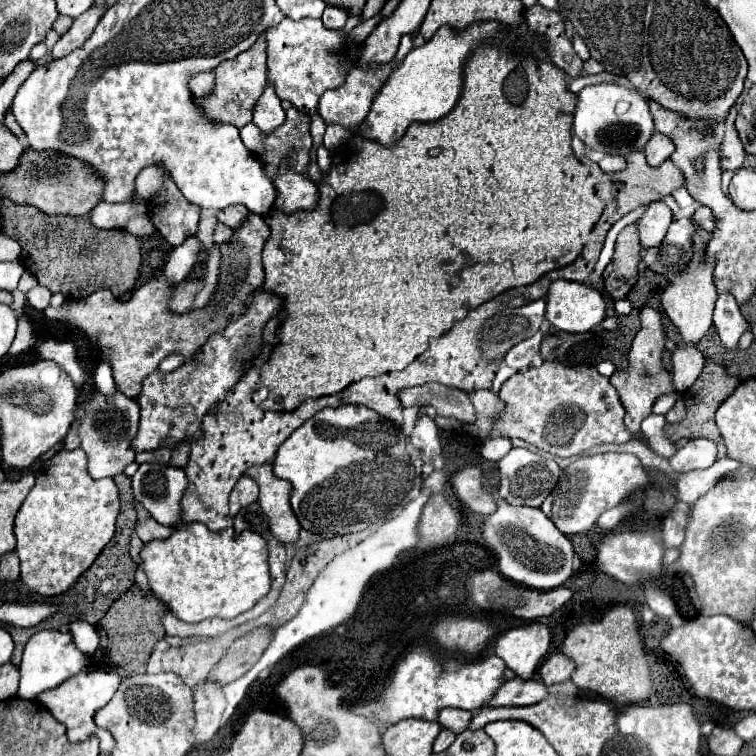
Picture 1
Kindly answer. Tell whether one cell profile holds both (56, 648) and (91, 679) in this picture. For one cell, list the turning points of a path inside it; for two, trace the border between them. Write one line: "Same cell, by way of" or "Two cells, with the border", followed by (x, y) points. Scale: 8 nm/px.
Two cells, with the border (38, 699), (43, 692), (58, 688), (61, 684), (66, 683), (67, 680), (73, 678), (73, 676), (78, 676), (87, 666)

